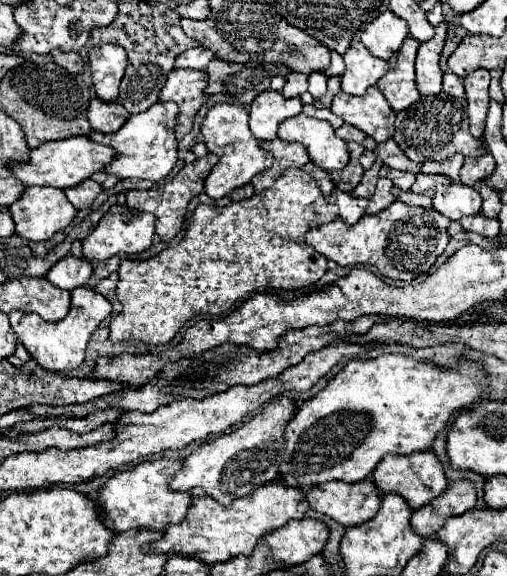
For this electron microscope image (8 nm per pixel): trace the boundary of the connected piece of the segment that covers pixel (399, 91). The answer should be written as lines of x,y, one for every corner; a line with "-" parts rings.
408,37
402,43
402,49
398,49
394,57
390,57
388,73
378,81
378,89
388,99
394,111
402,111
420,99
420,91
416,89
414,81
414,59
418,45
418,41

